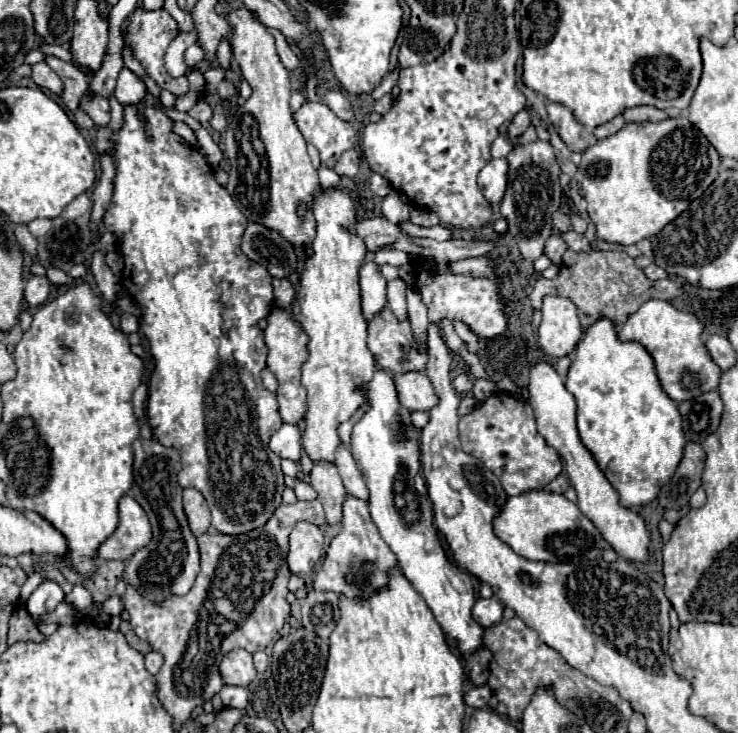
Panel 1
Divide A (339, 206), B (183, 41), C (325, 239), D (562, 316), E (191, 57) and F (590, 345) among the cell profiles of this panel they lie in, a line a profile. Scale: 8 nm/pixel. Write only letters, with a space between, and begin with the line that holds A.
A C
B
D
E
F

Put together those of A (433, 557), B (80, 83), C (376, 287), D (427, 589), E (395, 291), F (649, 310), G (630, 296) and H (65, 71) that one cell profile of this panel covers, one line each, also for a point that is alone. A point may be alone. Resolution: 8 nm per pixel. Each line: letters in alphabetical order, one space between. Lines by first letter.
A D
B H
C
E
F
G

